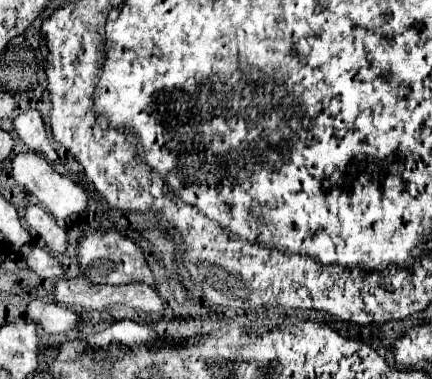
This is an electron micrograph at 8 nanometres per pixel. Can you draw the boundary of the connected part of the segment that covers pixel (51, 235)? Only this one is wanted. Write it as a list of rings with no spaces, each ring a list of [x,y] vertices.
[[[36,204],[26,206],[24,220],[34,230],[34,234],[46,244],[46,248],[50,248],[54,254],[62,254],[66,250],[66,232],[56,224],[56,220],[50,214],[46,214],[44,208]]]

